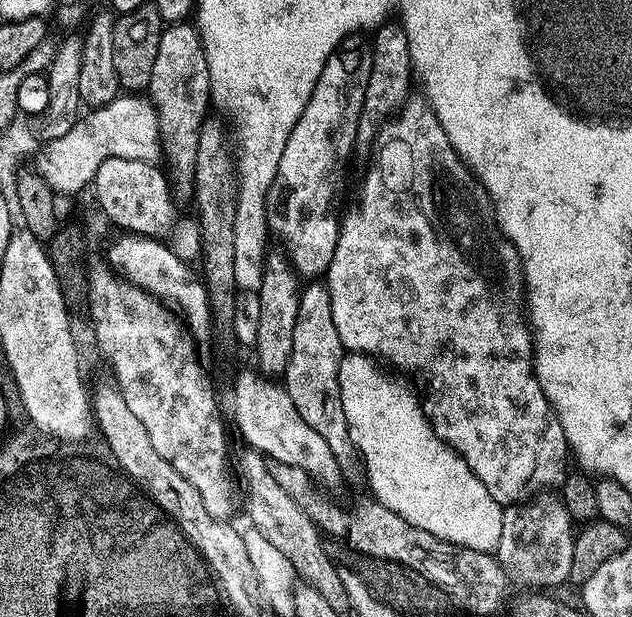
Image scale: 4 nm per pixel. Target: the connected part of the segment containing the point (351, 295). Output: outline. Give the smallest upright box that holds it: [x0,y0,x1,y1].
[326,100,570,507]

